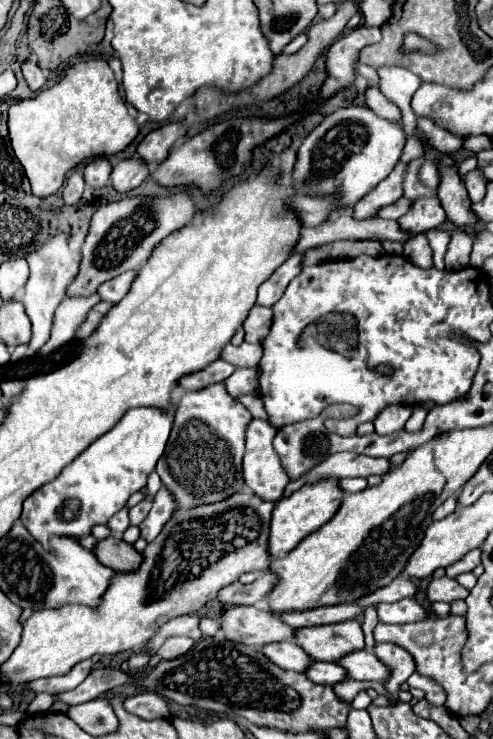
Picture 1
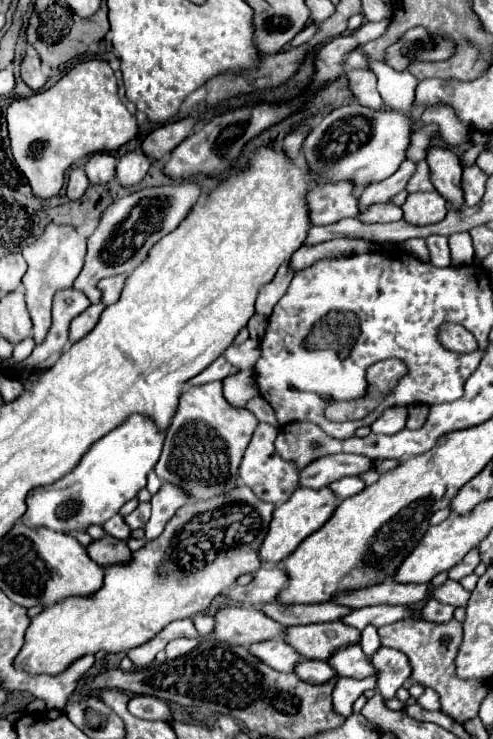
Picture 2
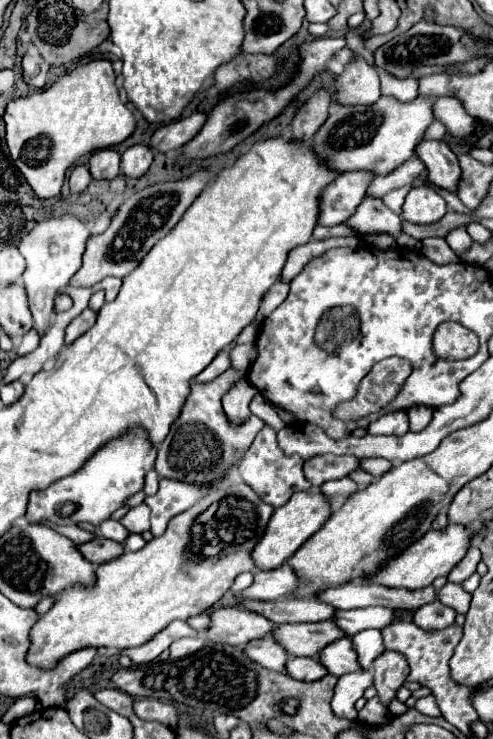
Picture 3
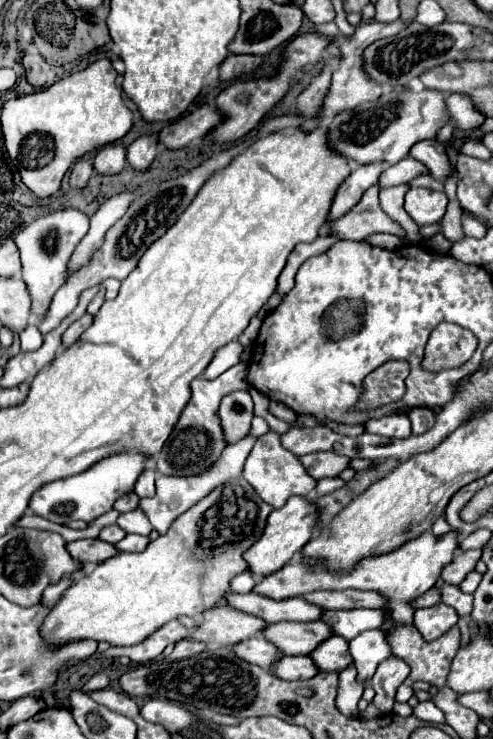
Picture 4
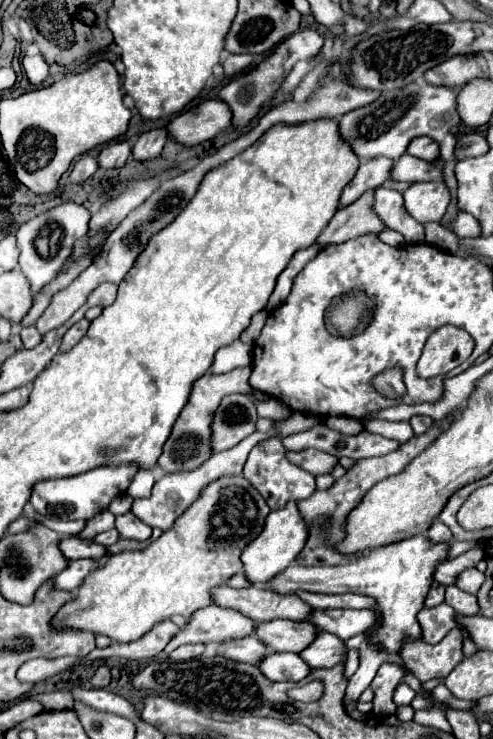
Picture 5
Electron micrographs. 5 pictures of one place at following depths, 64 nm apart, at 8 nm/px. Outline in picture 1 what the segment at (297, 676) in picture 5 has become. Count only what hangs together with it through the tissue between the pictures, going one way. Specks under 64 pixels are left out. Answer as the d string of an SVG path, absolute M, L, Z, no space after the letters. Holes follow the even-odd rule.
M314 662L308 672L304 672L316 684L336 684L346 678L344 668L336 662Z

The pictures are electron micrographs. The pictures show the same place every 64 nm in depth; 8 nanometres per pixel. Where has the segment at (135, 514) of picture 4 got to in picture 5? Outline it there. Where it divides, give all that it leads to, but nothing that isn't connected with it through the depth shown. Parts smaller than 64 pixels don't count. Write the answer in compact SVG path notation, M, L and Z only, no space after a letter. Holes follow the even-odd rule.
M122 514L122 516L116 516L116 530L120 532L120 540L138 540L138 542L144 542L152 536L152 528L142 524L134 514Z

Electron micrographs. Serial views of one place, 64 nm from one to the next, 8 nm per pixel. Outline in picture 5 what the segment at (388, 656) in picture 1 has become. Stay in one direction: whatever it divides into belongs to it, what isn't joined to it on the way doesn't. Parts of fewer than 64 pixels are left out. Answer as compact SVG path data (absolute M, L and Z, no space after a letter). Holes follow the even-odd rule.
M386 662L378 668L378 674L370 684L370 688L374 692L374 714L376 716L388 716L388 714L396 712L392 694L394 694L394 688L398 686L398 682L402 680L402 676L404 676L404 670L396 664Z

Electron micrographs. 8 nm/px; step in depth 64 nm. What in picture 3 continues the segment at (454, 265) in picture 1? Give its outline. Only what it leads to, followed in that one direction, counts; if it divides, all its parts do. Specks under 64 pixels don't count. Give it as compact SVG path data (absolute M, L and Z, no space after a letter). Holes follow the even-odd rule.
M452 228L452 232L448 232L448 236L446 236L446 242L458 254L462 250L468 250L468 246L470 246L472 240L470 240L466 228Z

